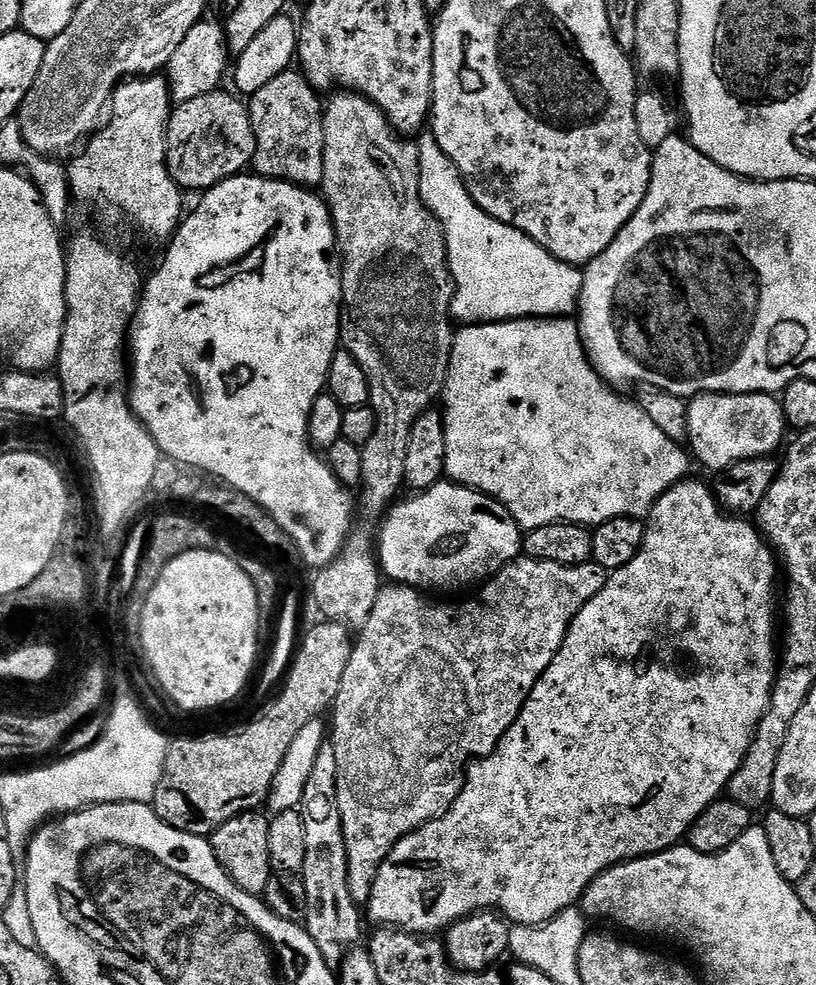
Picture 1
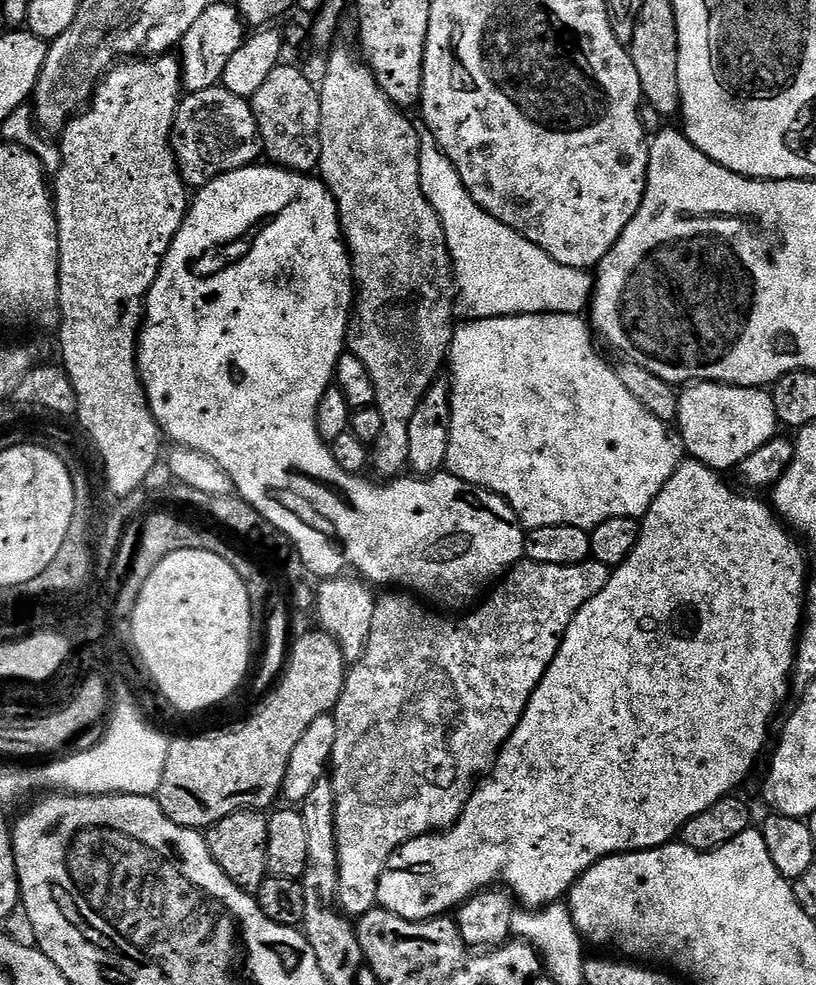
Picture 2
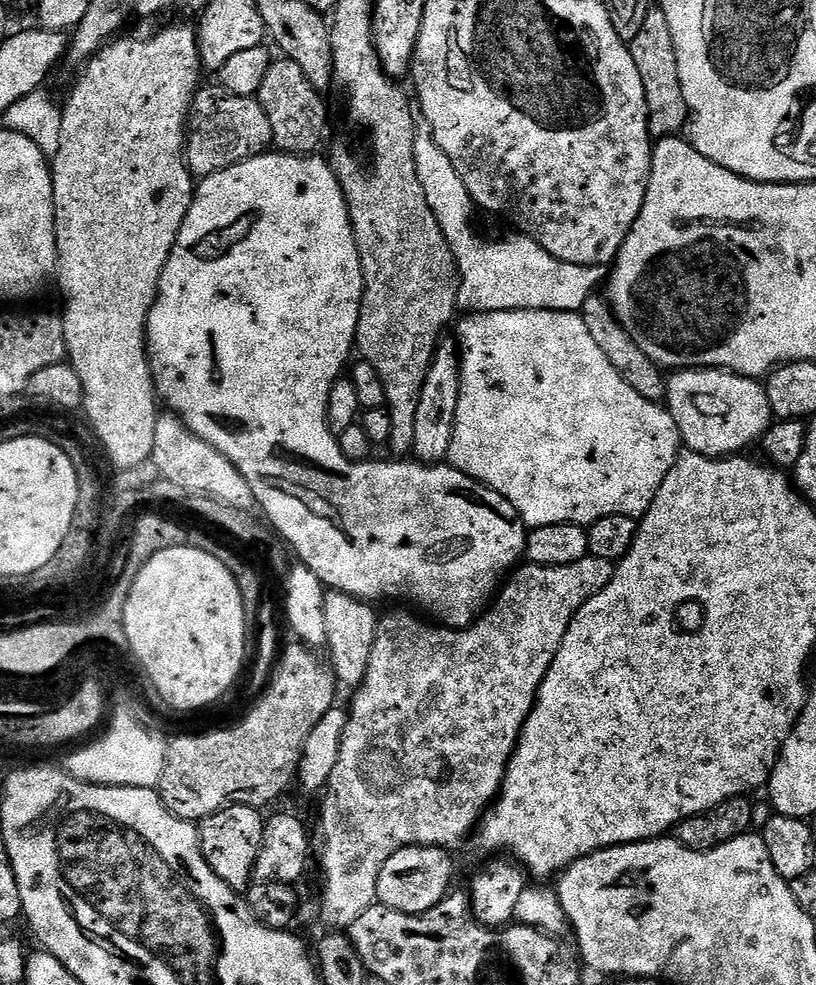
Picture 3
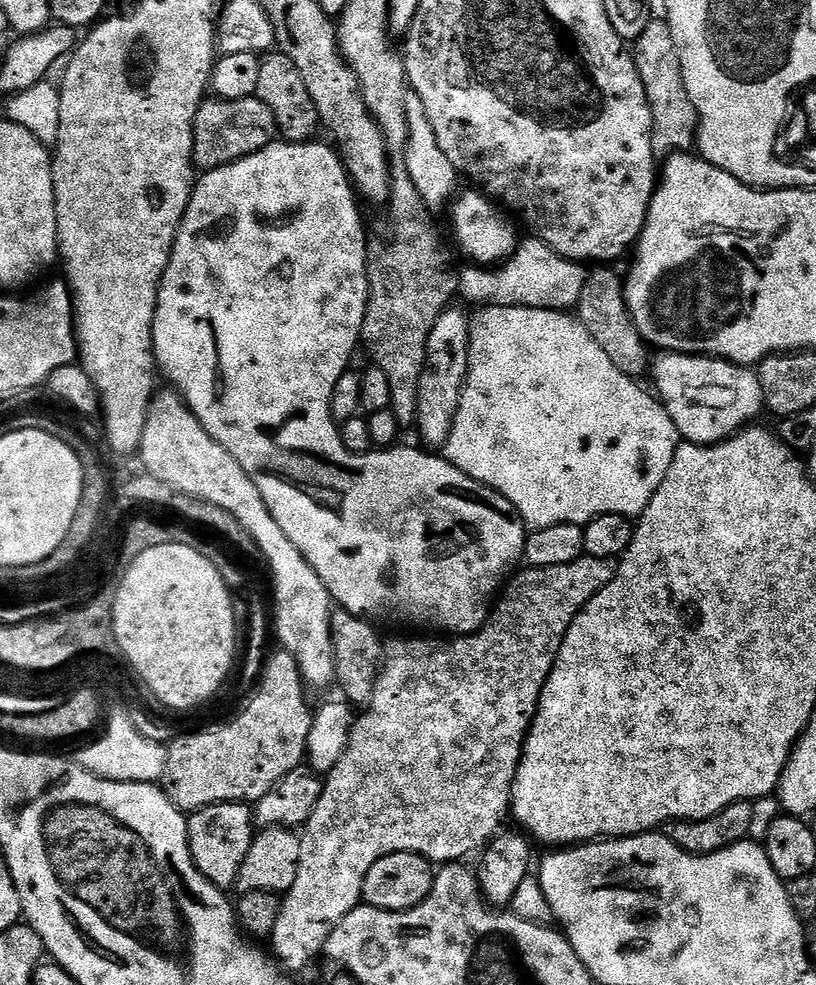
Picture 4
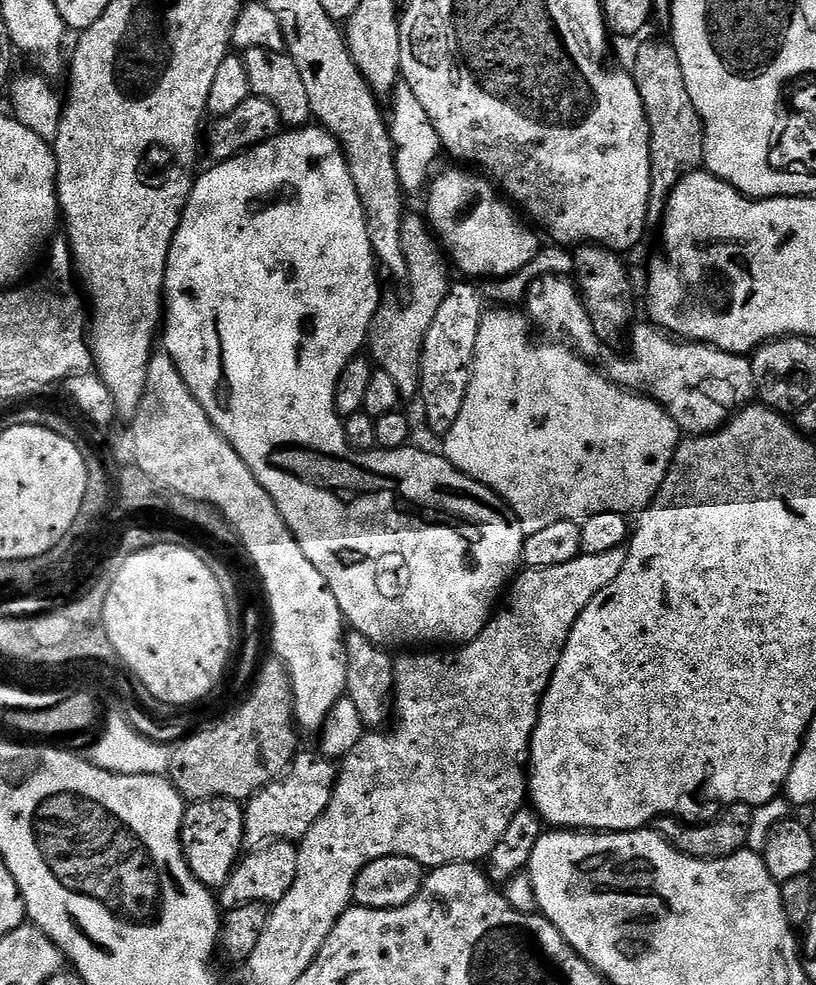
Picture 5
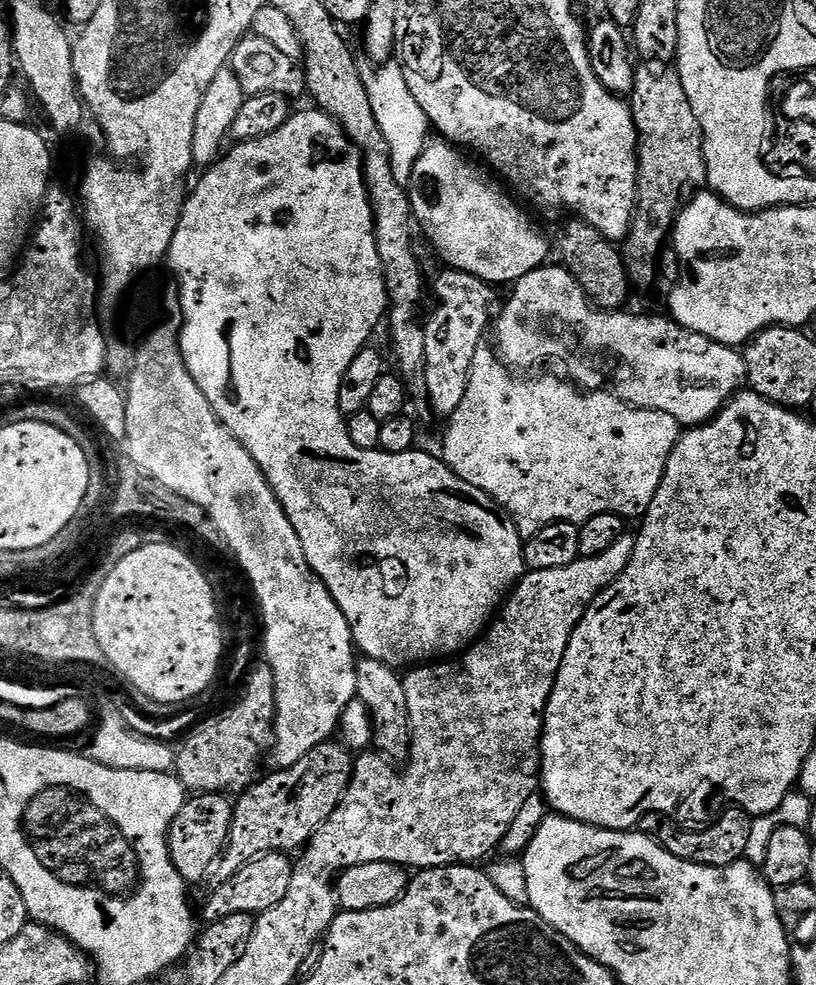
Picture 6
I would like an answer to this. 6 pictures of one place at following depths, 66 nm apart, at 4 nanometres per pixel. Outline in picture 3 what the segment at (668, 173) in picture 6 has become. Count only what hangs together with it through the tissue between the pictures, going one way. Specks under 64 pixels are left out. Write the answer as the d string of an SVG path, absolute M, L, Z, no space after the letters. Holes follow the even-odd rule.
M653 7L646 14L646 22L642 22L642 30L638 30L638 38L634 38L630 47L634 66L638 66L638 74L646 90L649 132L656 138L683 133L690 113L682 94L682 82L678 78L678 54L674 50L674 38L670 38L670 22L666 22L666 14L661 8Z

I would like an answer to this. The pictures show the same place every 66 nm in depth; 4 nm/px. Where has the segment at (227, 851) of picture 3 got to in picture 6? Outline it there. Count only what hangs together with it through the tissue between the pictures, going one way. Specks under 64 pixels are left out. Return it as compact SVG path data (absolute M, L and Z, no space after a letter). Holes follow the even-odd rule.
M202 792L185 799L182 810L178 810L168 831L168 849L170 858L178 874L182 874L185 884L195 886L202 883L211 872L213 875L230 838L233 807L233 801L227 795Z

